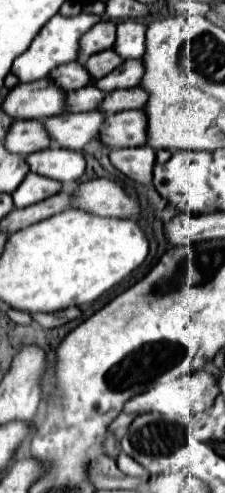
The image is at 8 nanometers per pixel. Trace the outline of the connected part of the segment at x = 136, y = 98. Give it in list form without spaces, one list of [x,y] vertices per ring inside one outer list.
[[[135,86],[135,88],[127,88],[127,90],[109,92],[101,100],[97,110],[105,112],[105,114],[115,114],[115,112],[123,112],[123,110],[137,110],[143,106],[143,102],[147,102],[147,96],[139,86]]]

